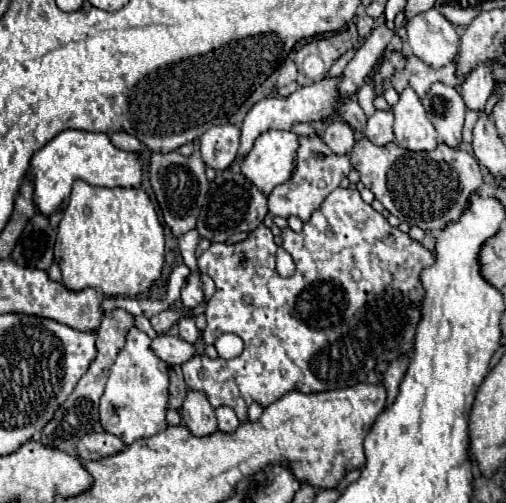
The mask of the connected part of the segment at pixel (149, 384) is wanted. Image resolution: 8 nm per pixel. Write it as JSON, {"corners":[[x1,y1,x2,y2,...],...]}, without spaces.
{"corners":[[132,327,126,333,126,347,118,353,106,389,100,399,100,423,102,427,120,437,126,445,136,439,152,437,166,429,166,403,168,403,168,365,160,361,150,349,150,337]]}

